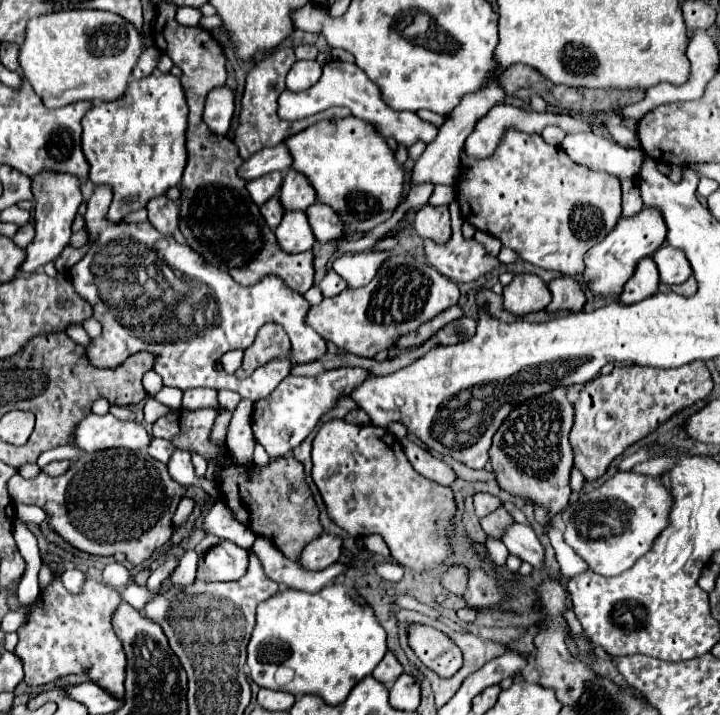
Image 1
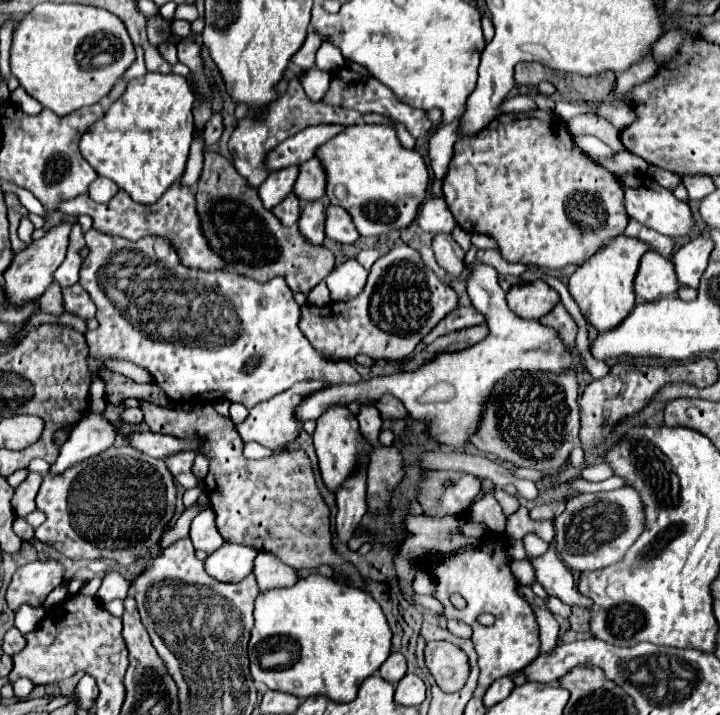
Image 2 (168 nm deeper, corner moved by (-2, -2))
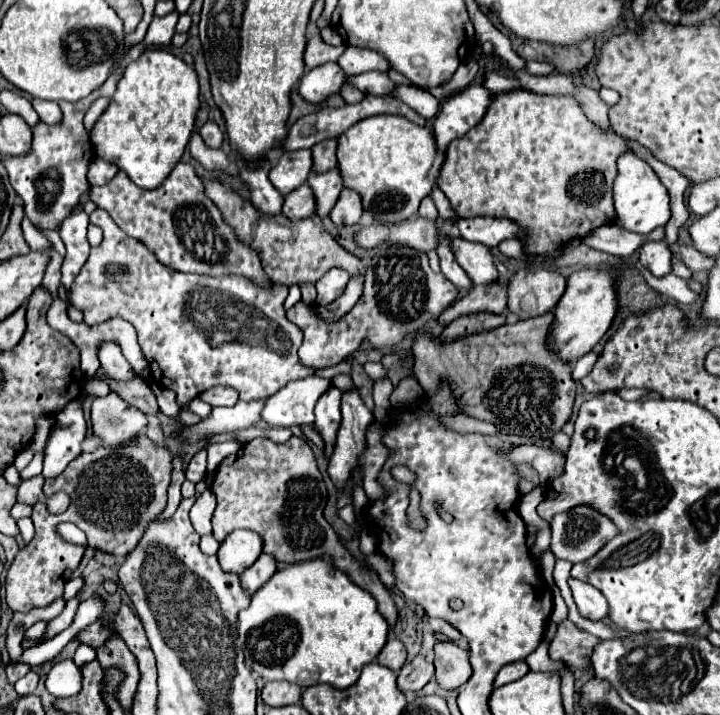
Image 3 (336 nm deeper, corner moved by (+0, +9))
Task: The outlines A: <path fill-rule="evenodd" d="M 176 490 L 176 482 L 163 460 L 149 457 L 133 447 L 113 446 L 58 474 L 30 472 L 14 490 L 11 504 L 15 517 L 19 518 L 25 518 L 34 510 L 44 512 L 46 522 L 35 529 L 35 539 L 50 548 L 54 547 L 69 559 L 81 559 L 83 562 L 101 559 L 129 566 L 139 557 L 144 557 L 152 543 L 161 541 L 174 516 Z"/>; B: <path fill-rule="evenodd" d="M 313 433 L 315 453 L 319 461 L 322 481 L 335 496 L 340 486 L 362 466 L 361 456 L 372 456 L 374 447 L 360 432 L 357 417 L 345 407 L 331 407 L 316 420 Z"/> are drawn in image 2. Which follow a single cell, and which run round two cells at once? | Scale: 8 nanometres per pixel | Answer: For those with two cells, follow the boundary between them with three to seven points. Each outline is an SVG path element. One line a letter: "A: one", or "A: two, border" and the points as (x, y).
A: two, border (43, 475), (34, 498), (36, 509)
B: one

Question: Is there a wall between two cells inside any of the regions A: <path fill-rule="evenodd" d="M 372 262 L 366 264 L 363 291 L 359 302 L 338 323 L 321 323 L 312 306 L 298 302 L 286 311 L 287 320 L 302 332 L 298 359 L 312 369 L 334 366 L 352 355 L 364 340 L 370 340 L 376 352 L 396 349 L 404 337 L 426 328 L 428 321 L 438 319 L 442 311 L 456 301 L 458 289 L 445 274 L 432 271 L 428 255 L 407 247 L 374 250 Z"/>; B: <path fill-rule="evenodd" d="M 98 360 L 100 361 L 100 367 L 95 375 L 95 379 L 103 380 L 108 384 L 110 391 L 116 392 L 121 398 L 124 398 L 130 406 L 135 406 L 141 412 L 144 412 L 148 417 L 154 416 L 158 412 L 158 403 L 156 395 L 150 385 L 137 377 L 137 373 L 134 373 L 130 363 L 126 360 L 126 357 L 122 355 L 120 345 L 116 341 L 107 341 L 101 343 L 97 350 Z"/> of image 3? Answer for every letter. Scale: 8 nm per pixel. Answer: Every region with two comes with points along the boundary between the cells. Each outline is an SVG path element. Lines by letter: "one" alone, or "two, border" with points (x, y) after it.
A: one
B: two, border (136, 377), (124, 380), (104, 376), (101, 378)

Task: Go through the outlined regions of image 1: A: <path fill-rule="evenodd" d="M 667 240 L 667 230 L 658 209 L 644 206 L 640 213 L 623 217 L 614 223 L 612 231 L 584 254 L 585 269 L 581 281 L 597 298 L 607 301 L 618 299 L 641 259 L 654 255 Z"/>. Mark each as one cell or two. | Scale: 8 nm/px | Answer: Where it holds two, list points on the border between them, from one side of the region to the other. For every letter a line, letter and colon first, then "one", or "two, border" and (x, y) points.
A: one

